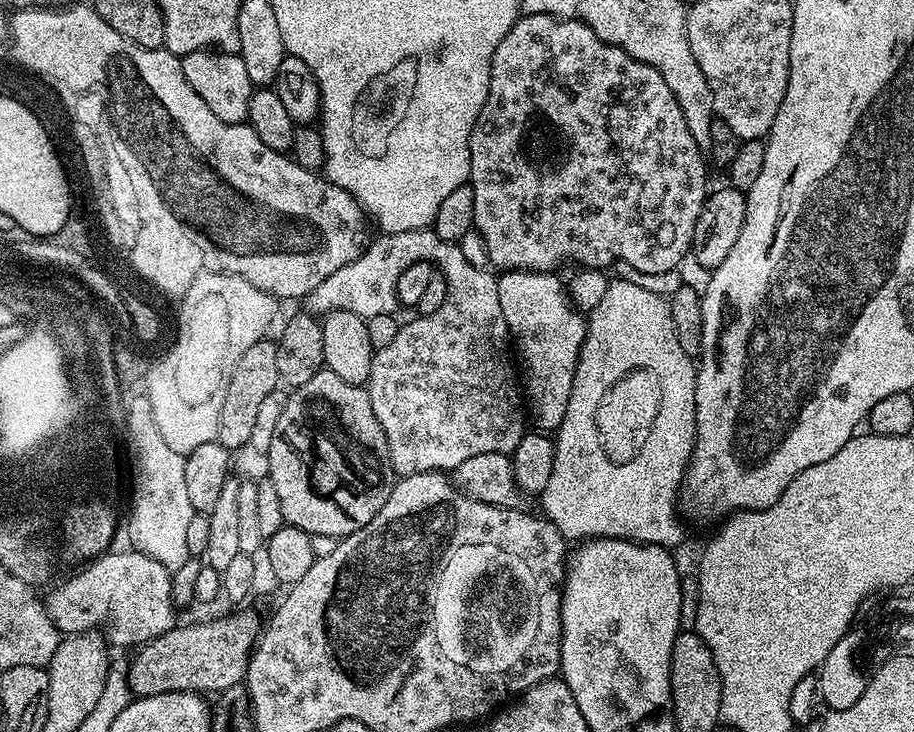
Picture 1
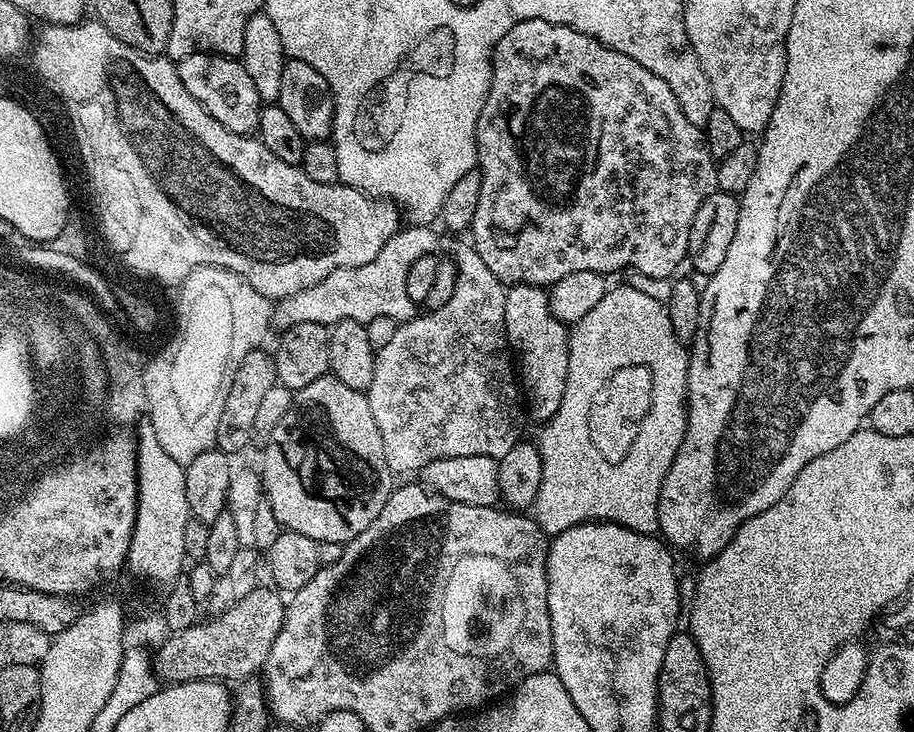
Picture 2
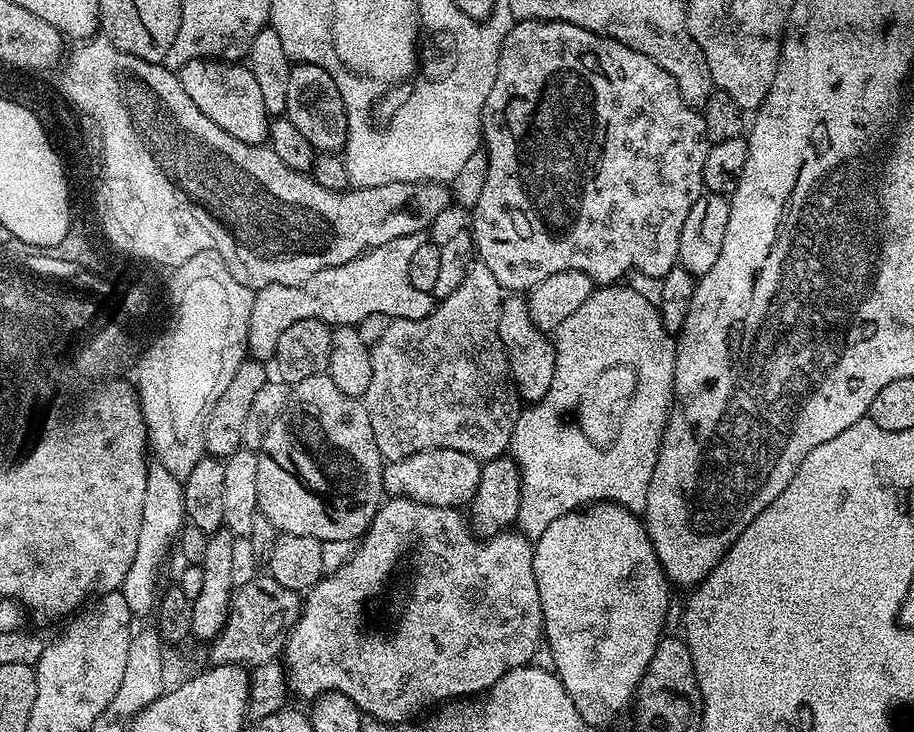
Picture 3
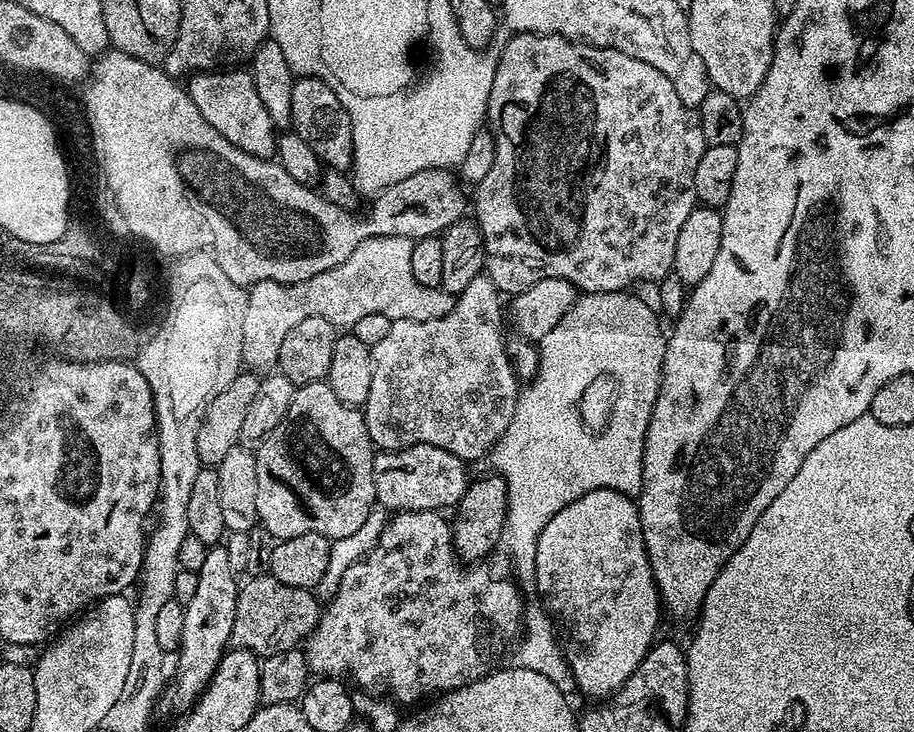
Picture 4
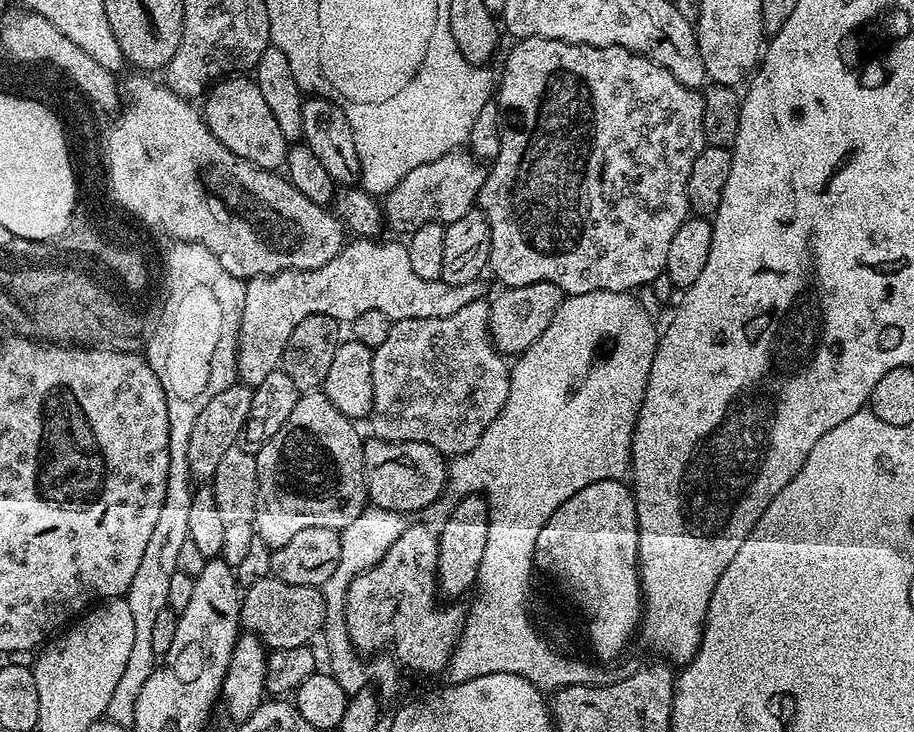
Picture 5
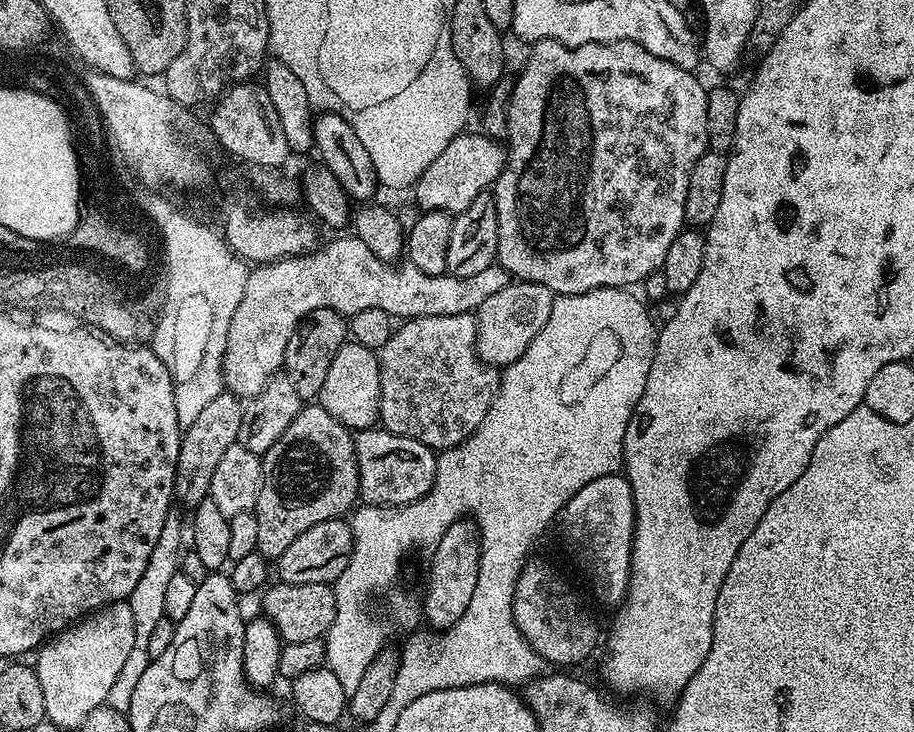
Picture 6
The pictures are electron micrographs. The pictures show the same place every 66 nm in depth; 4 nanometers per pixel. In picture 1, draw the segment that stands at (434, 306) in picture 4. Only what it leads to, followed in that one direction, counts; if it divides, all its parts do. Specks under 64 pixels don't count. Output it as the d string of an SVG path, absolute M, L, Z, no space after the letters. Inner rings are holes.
M389 232L387 234L377 235L377 240L367 245L354 262L346 262L342 270L334 270L326 282L321 282L319 286L314 286L314 290L306 298L307 311L313 314L327 314L334 310L350 310L350 314L358 314L362 317L373 316L374 314L393 314L397 311L398 301L396 299L396 287L398 286L398 277L402 275L402 270L412 264L410 254L406 254L406 246L409 242L407 235L399 232Z

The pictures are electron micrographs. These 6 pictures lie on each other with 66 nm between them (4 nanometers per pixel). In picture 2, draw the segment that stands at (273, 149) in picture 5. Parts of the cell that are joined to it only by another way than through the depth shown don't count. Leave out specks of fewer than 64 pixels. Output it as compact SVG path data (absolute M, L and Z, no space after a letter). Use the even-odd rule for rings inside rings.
M212 52L190 54L190 58L175 61L178 78L182 78L182 86L198 98L198 102L210 114L210 118L218 118L226 130L234 130L234 134L251 136L258 126L258 114L262 101L258 89L250 74L246 74L246 66L239 59L231 56L216 56Z

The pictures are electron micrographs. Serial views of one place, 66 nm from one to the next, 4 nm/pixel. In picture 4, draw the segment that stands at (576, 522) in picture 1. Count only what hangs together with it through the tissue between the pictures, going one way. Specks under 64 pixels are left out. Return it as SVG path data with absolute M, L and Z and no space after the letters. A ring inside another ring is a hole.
M631 291L622 292L589 292L581 295L575 306L568 311L538 342L540 365L535 376L523 385L516 400L514 418L510 426L502 434L502 438L492 447L490 461L495 475L501 476L508 487L508 509L504 533L500 535L502 548L512 555L511 571L521 585L531 585L536 578L536 547L542 530L546 530L546 522L562 510L562 506L570 506L574 498L582 498L582 494L590 494L590 490L618 490L622 494L636 498L642 490L642 466L644 465L644 439L650 426L650 418L654 410L654 402L658 398L662 366L666 354L665 329L660 329L657 309L631 296ZM642 366L642 398L646 398L646 408L642 408L642 424L630 424L630 438L620 438L620 442L612 442L612 458L606 458L606 446L594 446L594 436L590 434L592 427L587 427L580 417L580 402L584 392L592 382L602 378L606 380L612 370L636 368Z

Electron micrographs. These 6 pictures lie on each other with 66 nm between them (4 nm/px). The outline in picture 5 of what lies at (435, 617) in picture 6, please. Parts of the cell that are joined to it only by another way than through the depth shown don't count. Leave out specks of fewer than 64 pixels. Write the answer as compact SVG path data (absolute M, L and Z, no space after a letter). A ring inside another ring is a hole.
M464 496L451 505L452 513L438 528L438 570L436 579L438 588L445 597L460 598L477 587L482 566L482 553L486 550L488 534L488 502L483 496Z

